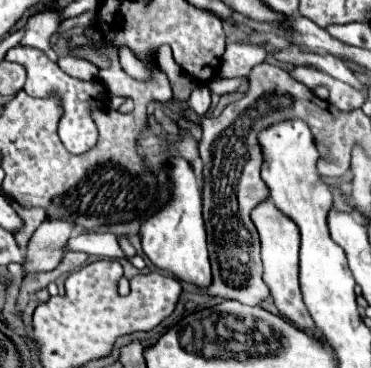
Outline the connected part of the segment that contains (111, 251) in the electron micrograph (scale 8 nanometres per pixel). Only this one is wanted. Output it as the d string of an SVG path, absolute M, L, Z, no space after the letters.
M88 232L88 234L76 234L68 240L68 250L80 250L86 254L94 254L94 256L104 256L104 258L112 258L112 260L128 260L132 262L136 268L144 268L144 260L140 256L134 258L126 258L126 254L122 252L122 248L118 246L118 238L112 232Z

